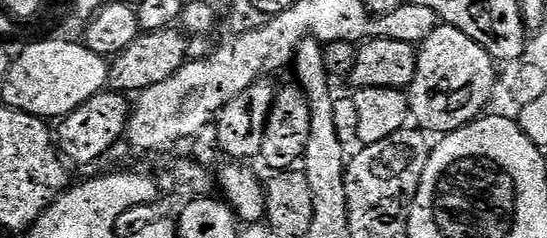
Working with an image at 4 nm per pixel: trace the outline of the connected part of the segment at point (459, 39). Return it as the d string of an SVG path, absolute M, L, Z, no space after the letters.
M439 23L438 28L432 30L432 34L428 34L428 38L424 38L422 44L417 45L417 49L416 74L408 89L413 123L427 134L433 134L433 132L445 134L479 119L487 111L486 103L493 98L494 87L498 84L498 72L494 69L496 61L488 54L488 50L484 50L484 46L468 38L464 30L443 23Z

